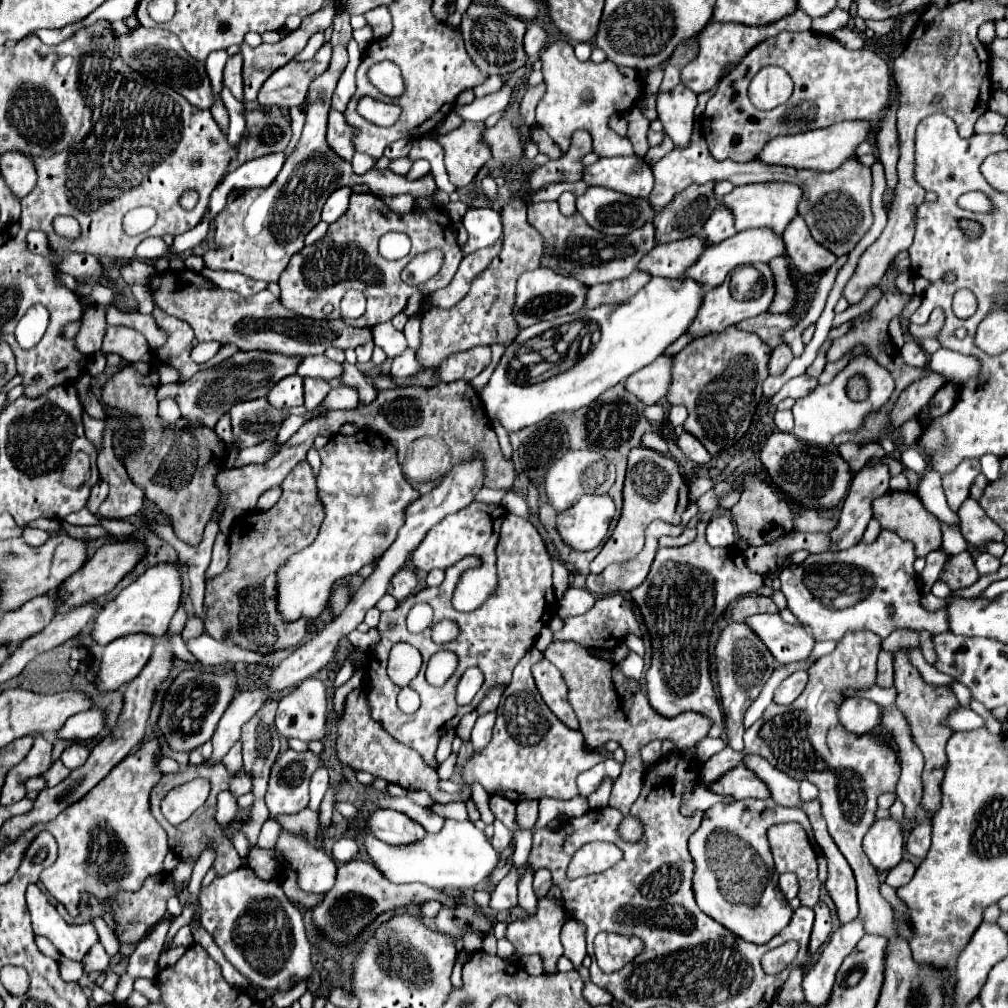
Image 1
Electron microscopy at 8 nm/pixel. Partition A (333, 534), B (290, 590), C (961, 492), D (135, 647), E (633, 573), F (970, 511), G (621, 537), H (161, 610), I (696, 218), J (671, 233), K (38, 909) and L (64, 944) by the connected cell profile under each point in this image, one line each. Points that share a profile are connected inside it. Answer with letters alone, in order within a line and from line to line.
A B
C
D
E
F
G
H
I J
K L

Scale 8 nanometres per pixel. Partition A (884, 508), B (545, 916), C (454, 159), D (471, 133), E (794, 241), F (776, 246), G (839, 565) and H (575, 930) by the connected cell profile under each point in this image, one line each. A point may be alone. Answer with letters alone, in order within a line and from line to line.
A
B
C D
E
F
G
H

